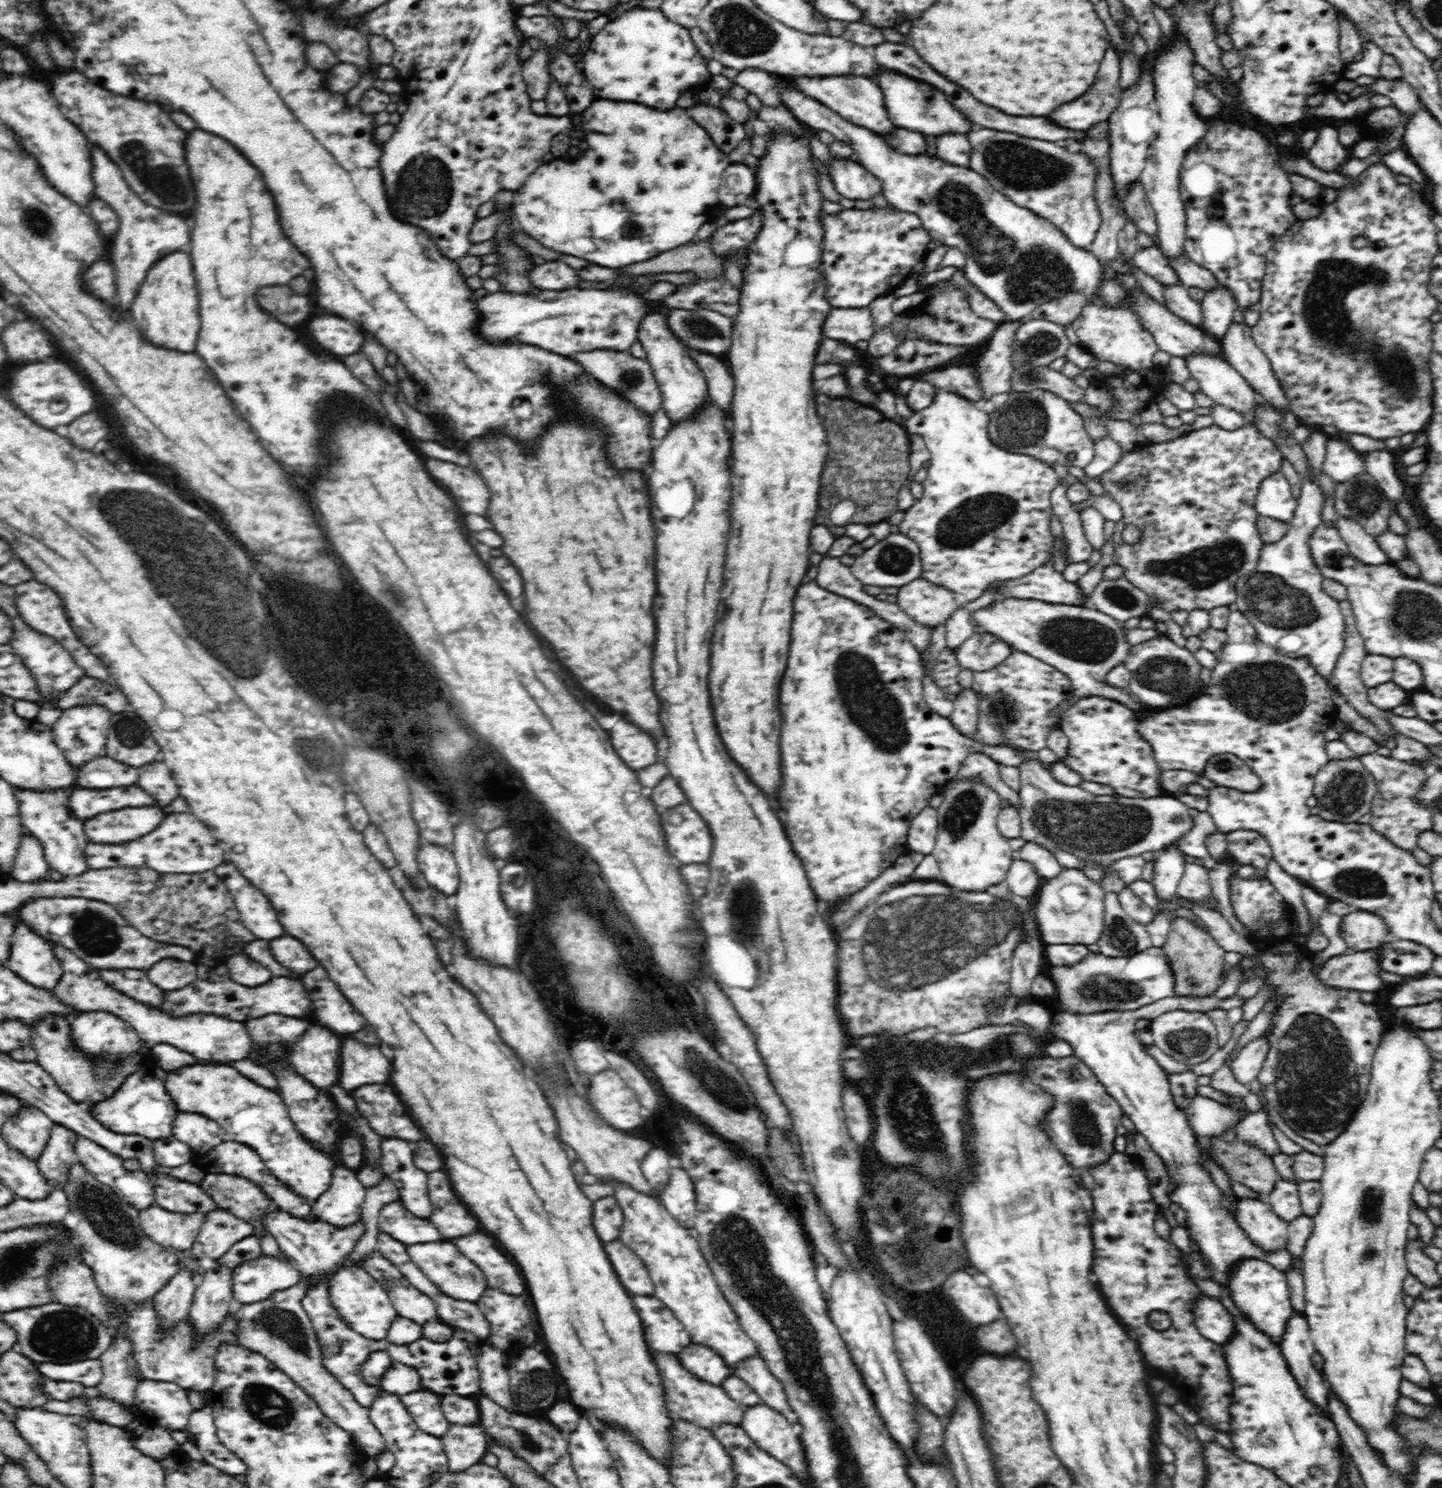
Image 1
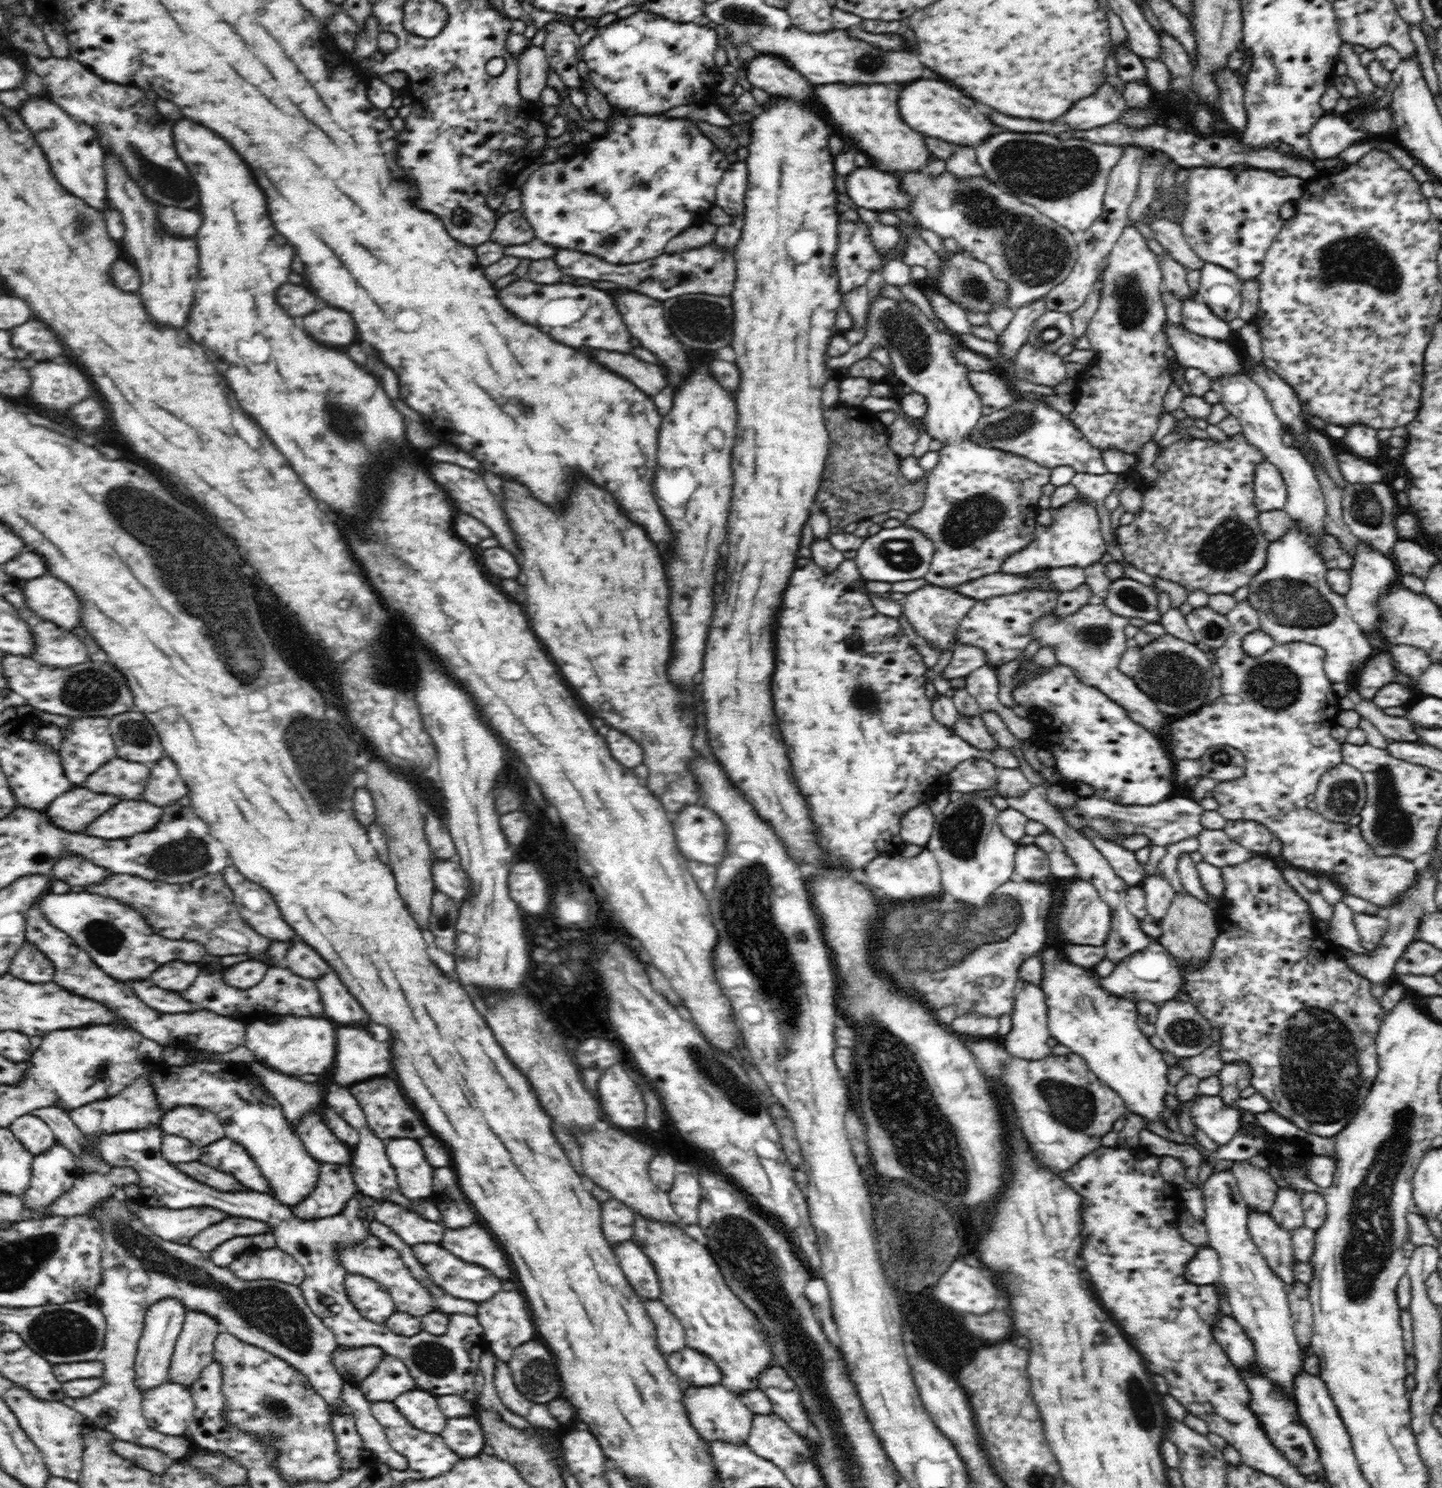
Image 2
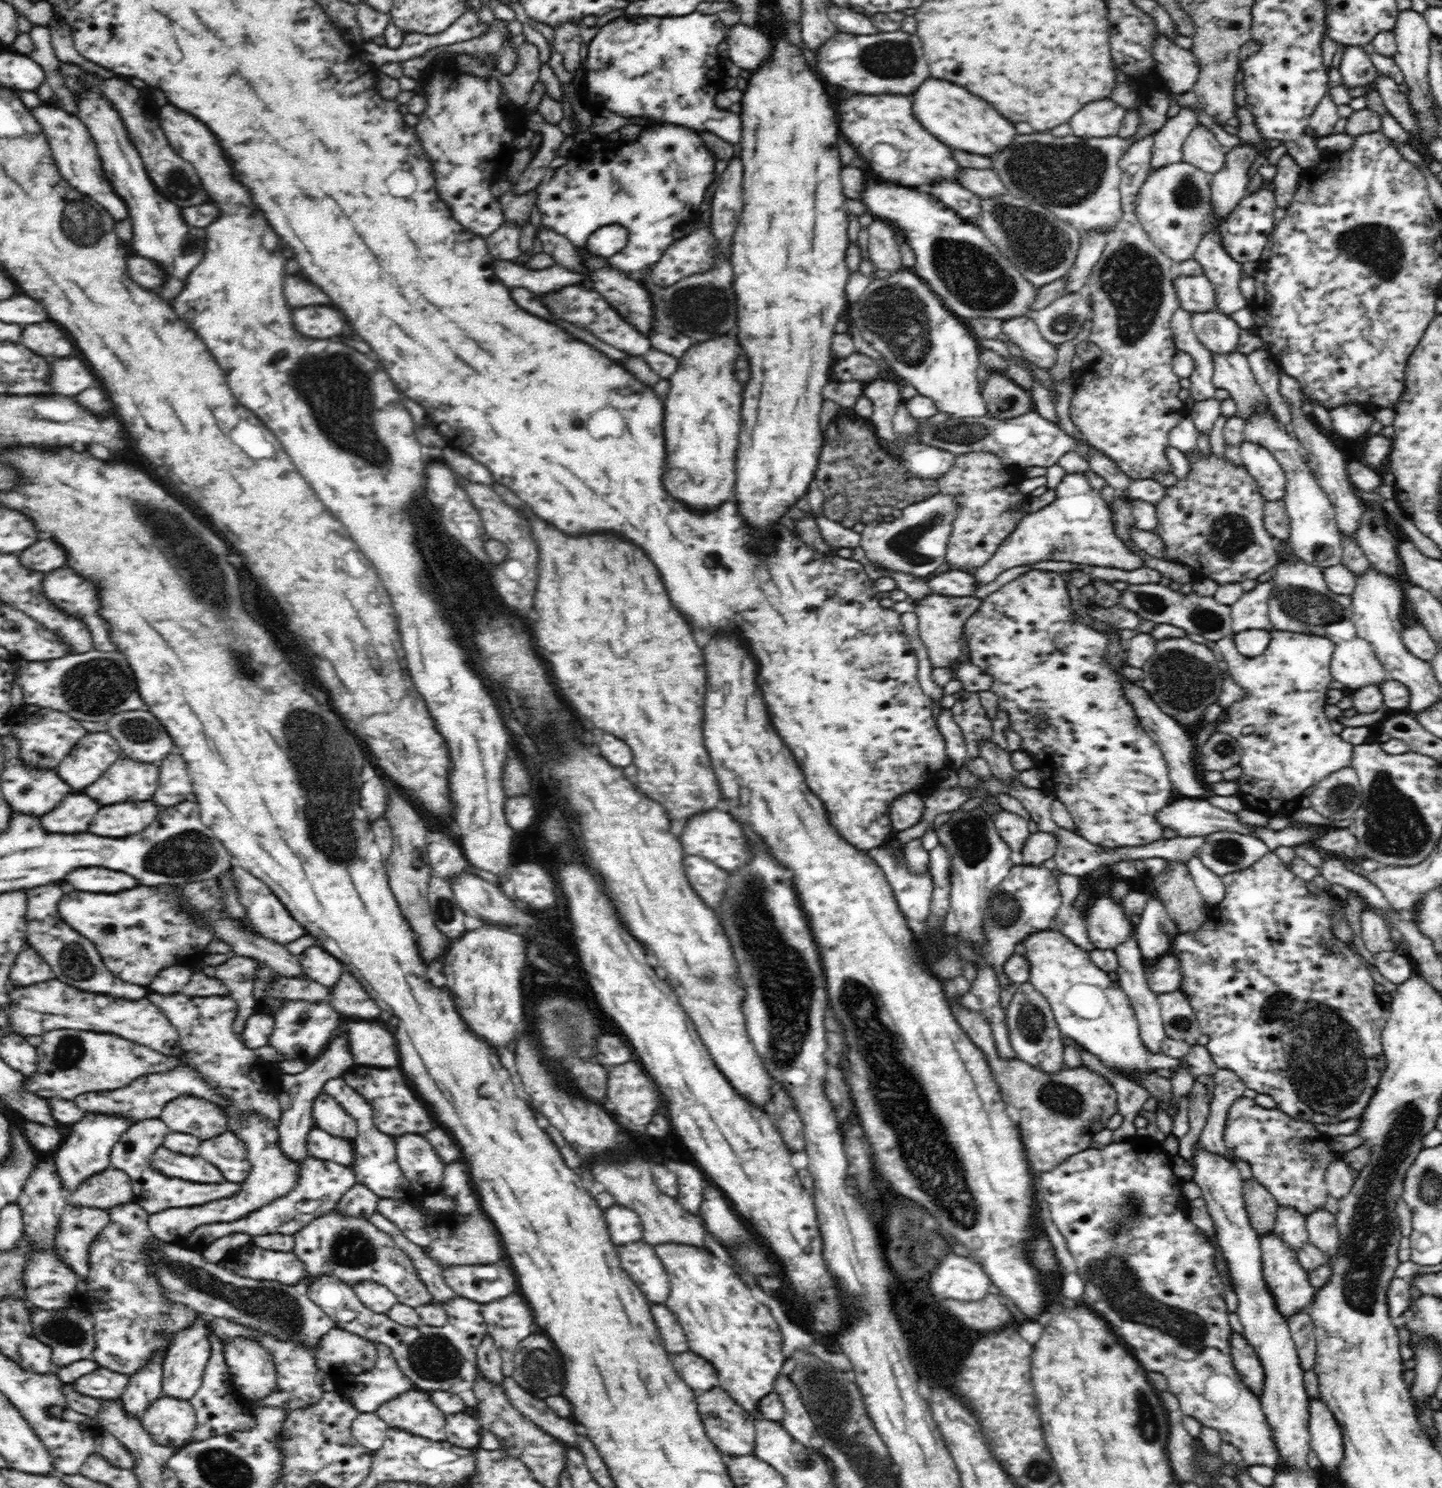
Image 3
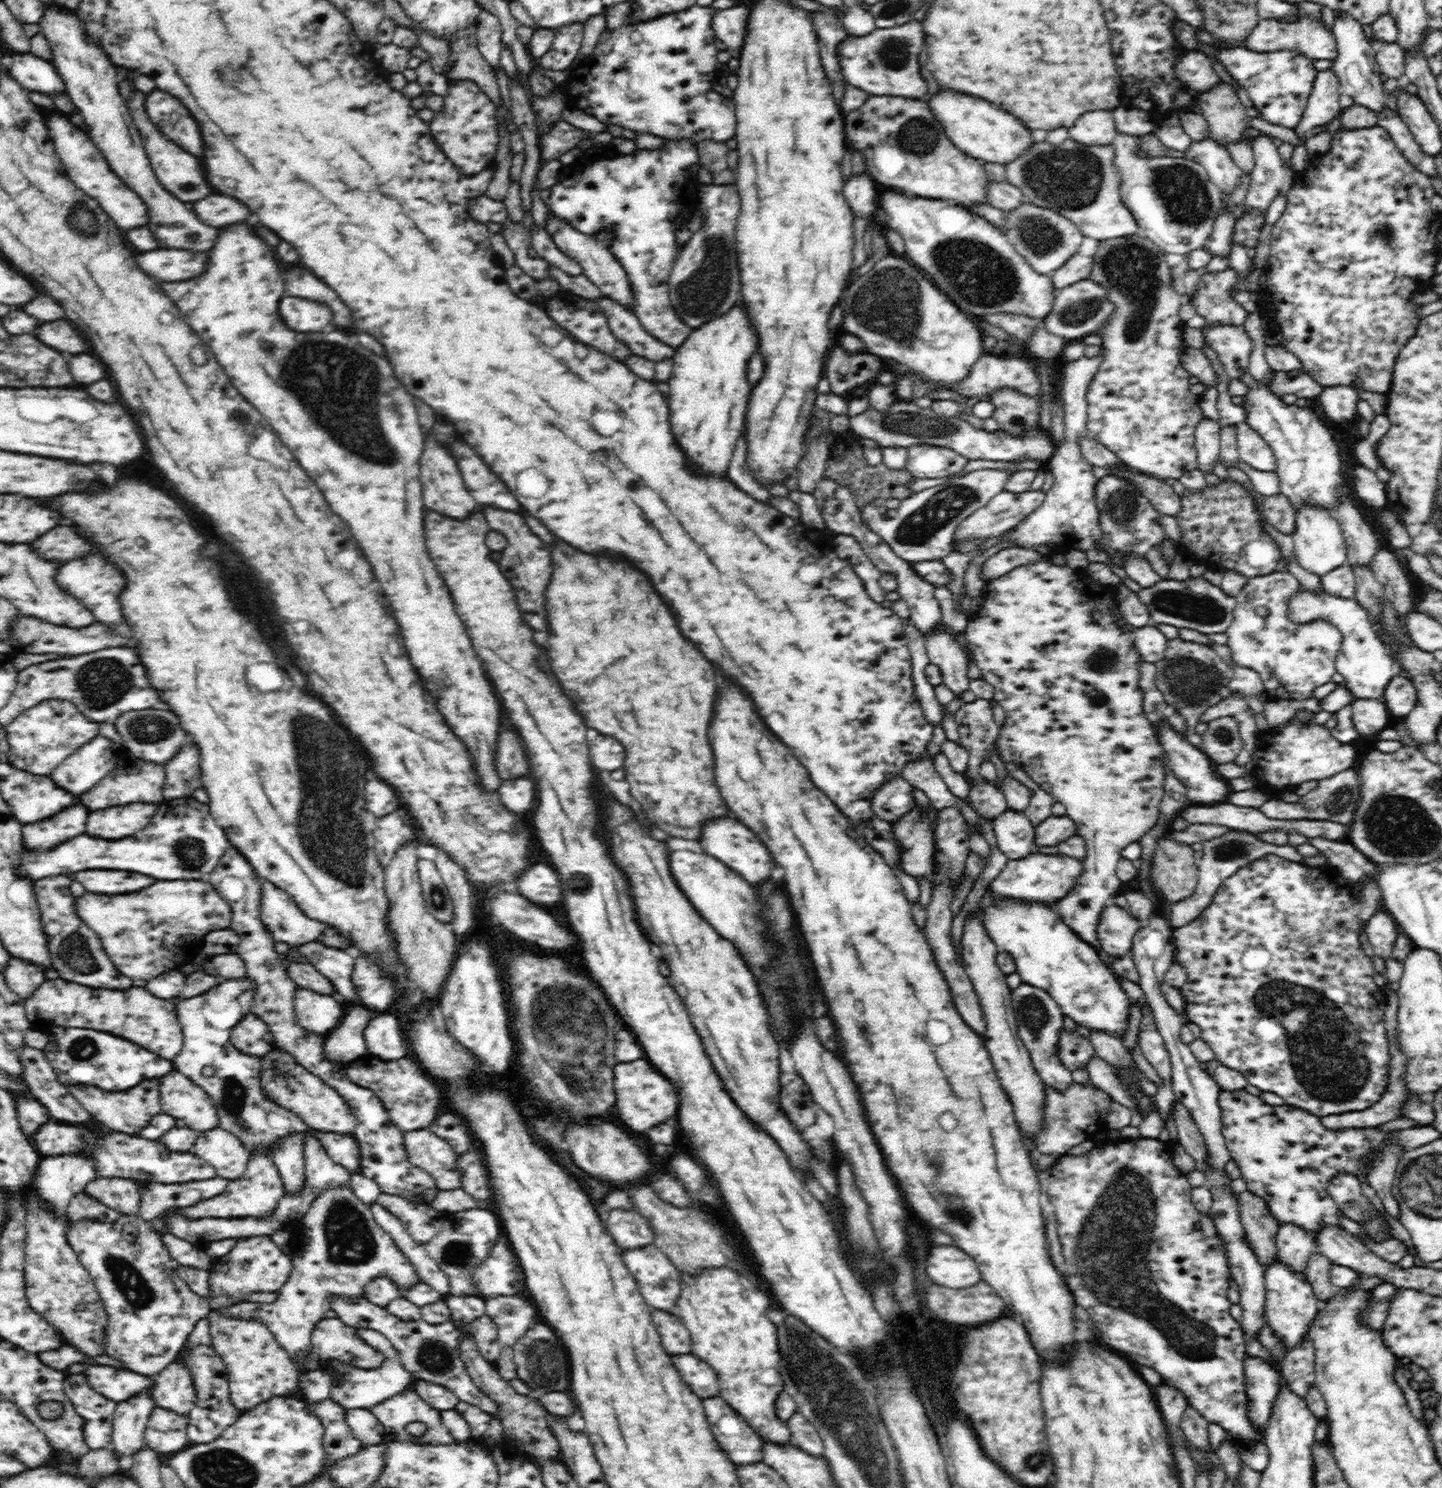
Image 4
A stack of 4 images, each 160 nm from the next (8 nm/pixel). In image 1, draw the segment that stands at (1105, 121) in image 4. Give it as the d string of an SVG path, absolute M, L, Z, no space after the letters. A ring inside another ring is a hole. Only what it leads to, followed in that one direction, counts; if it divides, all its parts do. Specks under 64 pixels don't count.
M1108 46L1110 50L1106 50L1106 56L1100 64L1098 70L1098 78L1096 82L1090 86L1090 90L1086 90L1086 94L1082 94L1080 98L1076 98L1074 102L1068 102L1064 106L1058 106L1058 110L1054 110L1048 118L1054 120L1058 126L1069 128L1070 130L1088 130L1092 125L1098 122L1106 121L1107 118L1116 110L1120 104L1120 96L1123 89L1120 86L1119 76L1121 75L1120 55L1114 50L1114 46Z

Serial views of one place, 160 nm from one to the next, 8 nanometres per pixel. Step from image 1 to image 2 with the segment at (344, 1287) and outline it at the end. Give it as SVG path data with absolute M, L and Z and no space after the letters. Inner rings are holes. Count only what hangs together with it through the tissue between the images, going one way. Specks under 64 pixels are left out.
M347 1273L345 1289L350 1302L366 1320L385 1324L396 1311L394 1299L378 1281L364 1275Z

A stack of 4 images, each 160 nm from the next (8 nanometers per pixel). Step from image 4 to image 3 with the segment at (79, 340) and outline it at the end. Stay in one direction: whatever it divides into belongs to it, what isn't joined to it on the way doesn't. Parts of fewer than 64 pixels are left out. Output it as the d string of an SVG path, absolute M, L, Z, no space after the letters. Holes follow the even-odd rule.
M50 322L30 324L22 330L22 344L38 356L58 356L64 358L74 352L74 344L66 338L58 326Z

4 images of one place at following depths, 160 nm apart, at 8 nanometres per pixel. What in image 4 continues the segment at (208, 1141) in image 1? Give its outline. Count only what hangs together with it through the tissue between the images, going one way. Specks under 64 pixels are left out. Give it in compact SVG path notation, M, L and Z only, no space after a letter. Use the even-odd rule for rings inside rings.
M174 1069L166 1076L162 1076L158 1081L160 1081L160 1090L162 1090L162 1096L160 1096L161 1112L178 1120L178 1126L187 1126L200 1133L212 1130L212 1128L218 1128L220 1121L218 1121L216 1107L214 1107L210 1096L203 1088L200 1088L187 1076Z

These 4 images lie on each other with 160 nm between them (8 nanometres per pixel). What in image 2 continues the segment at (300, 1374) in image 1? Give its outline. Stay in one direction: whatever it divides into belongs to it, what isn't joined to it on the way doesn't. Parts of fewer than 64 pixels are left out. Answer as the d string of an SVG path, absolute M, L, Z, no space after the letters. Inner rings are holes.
M108 1198L99 1210L101 1212L88 1212L88 1216L95 1218L101 1226L103 1246L101 1249L102 1280L95 1288L92 1301L103 1312L107 1322L104 1348L100 1360L104 1363L102 1380L104 1386L98 1387L96 1392L82 1398L63 1398L64 1405L74 1408L78 1413L86 1416L98 1428L113 1434L116 1440L130 1442L142 1447L152 1447L166 1453L173 1460L181 1460L193 1443L185 1436L165 1436L149 1428L143 1418L142 1397L143 1392L136 1385L134 1362L137 1355L137 1346L142 1336L146 1311L150 1305L162 1298L174 1297L180 1300L188 1311L196 1309L216 1319L221 1328L235 1336L238 1340L257 1346L293 1366L301 1372L313 1389L324 1399L329 1408L342 1413L352 1414L349 1407L342 1400L342 1386L346 1383L343 1376L334 1368L332 1352L337 1346L334 1333L318 1318L308 1306L299 1286L284 1284L276 1280L252 1280L246 1282L238 1278L228 1267L220 1268L214 1264L208 1253L200 1252L193 1246L181 1245L175 1242L158 1238L134 1213L127 1208L128 1200L121 1198Z

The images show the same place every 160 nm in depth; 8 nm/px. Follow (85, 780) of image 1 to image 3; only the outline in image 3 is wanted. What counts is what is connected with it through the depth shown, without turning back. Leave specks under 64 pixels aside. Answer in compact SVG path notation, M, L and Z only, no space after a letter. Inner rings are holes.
M130 758L116 760L94 784L84 788L98 804L118 804L152 800L158 786L158 766L134 762Z

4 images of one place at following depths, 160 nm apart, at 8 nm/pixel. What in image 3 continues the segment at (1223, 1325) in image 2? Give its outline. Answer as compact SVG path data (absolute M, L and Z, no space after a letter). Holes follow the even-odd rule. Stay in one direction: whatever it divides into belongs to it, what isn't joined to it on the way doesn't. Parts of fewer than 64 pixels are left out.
M1232 1331L1229 1343L1231 1357L1242 1382L1254 1395L1260 1397L1264 1388L1265 1374L1254 1347L1236 1331Z

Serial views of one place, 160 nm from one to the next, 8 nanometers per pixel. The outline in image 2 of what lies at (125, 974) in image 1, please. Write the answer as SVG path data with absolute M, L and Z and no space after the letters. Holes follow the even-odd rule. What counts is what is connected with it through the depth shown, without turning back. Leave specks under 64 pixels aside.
M136 980L136 982L126 982L126 984L132 986L136 996L140 996L144 1004L148 1004L150 1008L154 1008L158 1012L164 1012L164 1014L202 1009L184 1000L184 998L180 998L182 995L178 993L168 992L168 990L162 990L162 988L154 986L152 980Z

